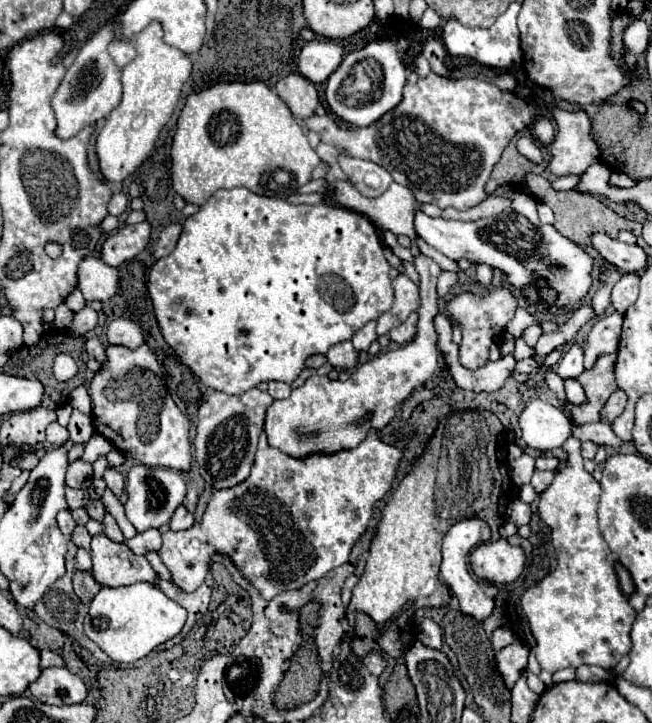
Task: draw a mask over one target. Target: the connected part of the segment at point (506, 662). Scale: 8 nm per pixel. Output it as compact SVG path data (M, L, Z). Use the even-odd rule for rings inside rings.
M515 641L513 645L509 645L509 647L505 647L505 649L501 649L501 651L495 653L497 669L501 671L501 675L505 679L505 685L509 689L521 677L519 671L523 667L527 667L527 655L529 655L529 649L521 641Z

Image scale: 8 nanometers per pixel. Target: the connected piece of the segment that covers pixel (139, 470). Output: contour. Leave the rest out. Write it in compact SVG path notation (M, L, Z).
M145 465L131 467L125 491L127 491L125 513L137 531L147 531L149 527L161 527L163 523L169 523L173 511L185 499L185 483L181 479L181 473L163 467L145 467Z

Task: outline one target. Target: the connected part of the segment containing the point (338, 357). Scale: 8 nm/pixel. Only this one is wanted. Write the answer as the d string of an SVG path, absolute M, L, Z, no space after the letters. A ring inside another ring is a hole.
M343 341L333 345L327 351L327 361L335 367L335 369L353 369L359 363L359 353L353 349L351 341Z

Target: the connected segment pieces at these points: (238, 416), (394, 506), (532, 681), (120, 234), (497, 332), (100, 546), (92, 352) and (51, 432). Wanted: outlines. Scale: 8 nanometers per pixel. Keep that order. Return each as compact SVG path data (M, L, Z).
M249 389L243 395L209 393L197 411L197 435L193 439L199 473L213 489L229 489L249 477L257 449L257 437L263 431L265 411L273 403L267 391Z
M445 420L439 423L433 439L429 441L429 447L425 455L413 465L413 471L401 481L397 491L391 495L383 517L379 521L377 533L373 537L371 549L369 549L369 559L365 565L365 573L361 575L357 587L353 589L350 603L347 607L346 619L350 625L354 625L355 615L358 612L369 615L377 629L383 629L389 619L399 615L399 611L405 607L405 603L414 602L414 606L421 609L423 607L442 607L449 602L449 589L445 583L441 583L439 577L439 563L441 563L441 539L453 525L453 521L443 521L437 515L435 509L435 499L433 499L433 489L435 489L435 473L437 473L437 461L439 461L439 451L441 451L441 435L445 429Z
M523 669L523 671L521 671L521 675L525 675L525 677L527 677L527 685L529 685L529 689L531 689L531 691L535 691L537 695L541 695L541 693L545 691L545 685L541 683L541 679L539 679L537 675L529 673L527 669Z
M147 221L121 227L115 235L109 235L103 241L101 259L113 267L121 265L123 261L129 261L137 253L141 253L147 247L149 239L151 239L151 225Z
M491 287L485 295L475 293L459 293L455 295L445 309L449 311L449 323L459 325L463 331L463 339L459 343L459 361L463 367L475 371L489 363L489 347L501 339L503 327L513 319L517 311L517 297L513 295L511 287Z
M105 533L91 539L91 557L91 573L103 587L121 587L139 581L157 583L159 579L147 557L135 555L125 543L115 543Z
M93 337L93 339L89 339L89 341L87 341L87 353L89 353L89 357L97 359L101 365L107 361L105 347L103 347L103 343L101 343L97 337Z
M51 423L51 425L47 427L47 443L59 447L59 445L63 445L67 439L69 439L69 431L67 431L65 427L61 427L59 423Z

